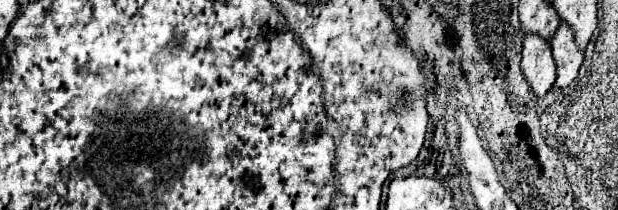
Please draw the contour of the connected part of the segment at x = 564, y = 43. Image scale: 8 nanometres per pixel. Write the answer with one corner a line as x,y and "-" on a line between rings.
564,22
554,32
550,44
552,44
554,60
556,60
556,70
558,70
558,78
556,78
554,86
564,88
576,78
578,68
580,68
582,58
584,58
584,52
580,52
580,48
576,48
574,32

